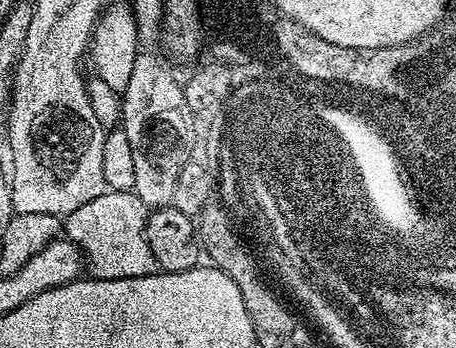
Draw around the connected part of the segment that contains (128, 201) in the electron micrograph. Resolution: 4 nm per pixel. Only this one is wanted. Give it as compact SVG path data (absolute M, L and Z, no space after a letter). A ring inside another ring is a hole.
M106 190L99 194L99 198L91 198L79 210L71 210L69 216L64 217L63 232L71 243L80 250L87 272L94 280L114 280L115 278L139 278L149 276L158 271L155 254L149 245L145 227L149 221L150 209L137 197L132 190L126 192L113 192Z

